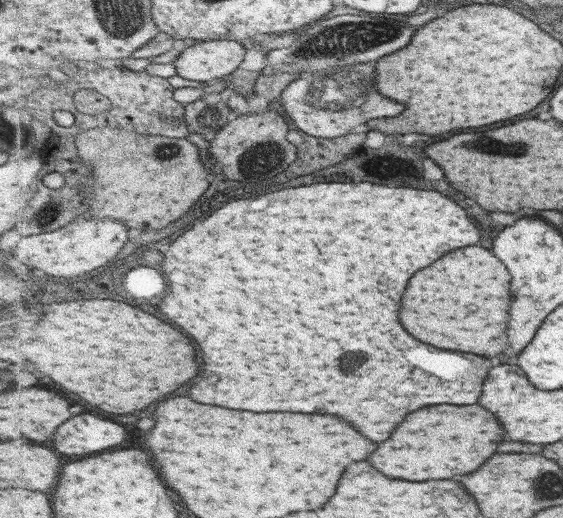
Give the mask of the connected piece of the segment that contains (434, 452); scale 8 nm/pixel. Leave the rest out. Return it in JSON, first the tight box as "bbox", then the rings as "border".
{"bbox":[370,405,504,479],"border":[[[482,405],[474,407],[426,407],[414,411],[398,435],[382,443],[370,463],[394,479],[456,479],[468,473],[478,471],[500,447],[504,441],[504,427],[500,419],[484,409]]]}

